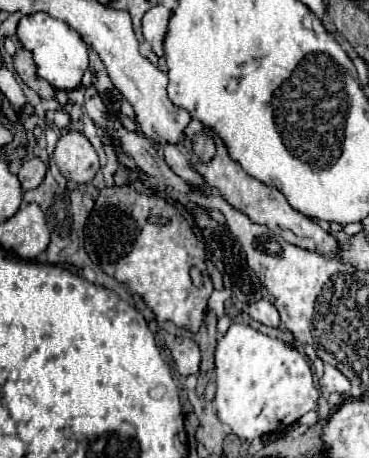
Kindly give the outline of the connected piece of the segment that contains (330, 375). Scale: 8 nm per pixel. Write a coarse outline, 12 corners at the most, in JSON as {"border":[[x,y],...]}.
{"border":[[324,365],[326,395],[348,395],[350,381],[332,365]]}

